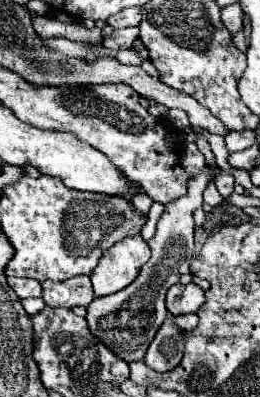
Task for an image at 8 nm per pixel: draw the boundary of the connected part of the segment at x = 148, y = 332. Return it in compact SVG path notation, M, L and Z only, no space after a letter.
M206 167L200 175L188 181L188 193L174 203L166 205L166 211L156 223L156 233L148 241L148 247L152 251L152 257L148 263L140 269L136 281L128 285L128 289L122 289L116 295L94 299L88 305L86 321L96 333L96 337L118 357L122 357L126 363L140 361L144 357L144 349L152 343L152 337L168 317L168 309L164 305L164 297L170 289L170 285L178 283L182 273L190 273L188 265L194 255L194 219L192 211L202 207L202 193L206 189L206 183L212 179L212 171Z

